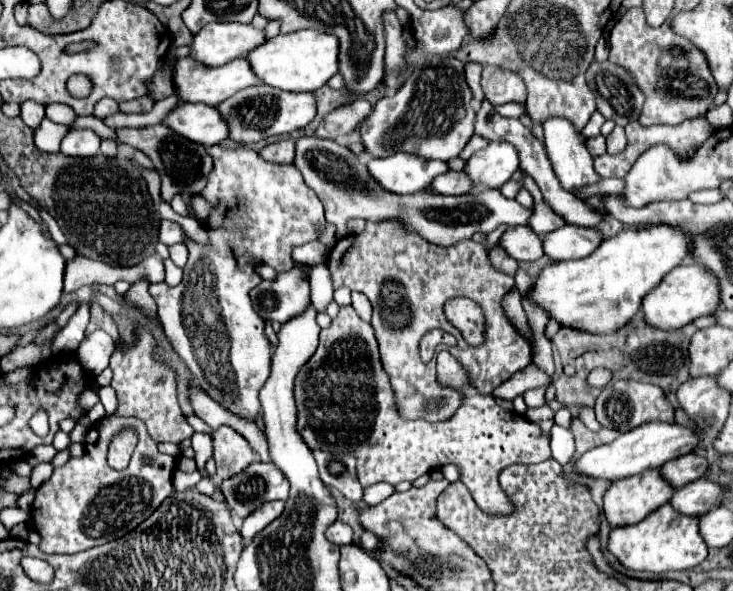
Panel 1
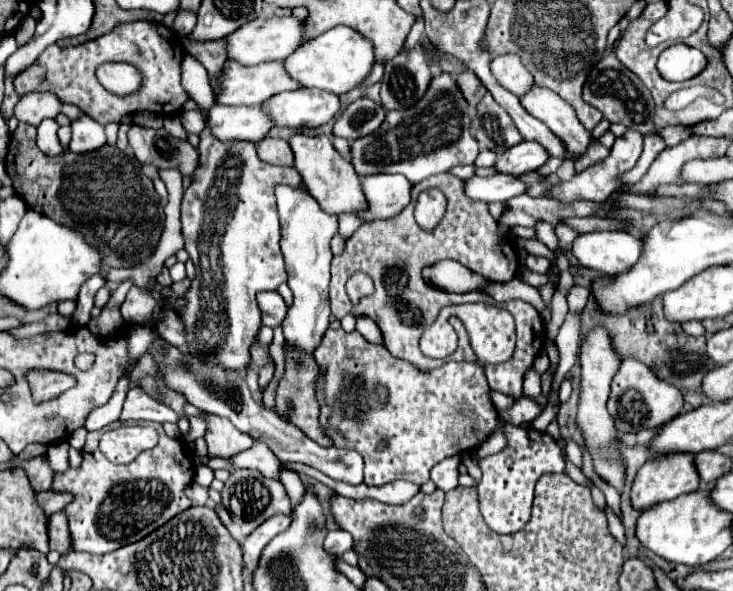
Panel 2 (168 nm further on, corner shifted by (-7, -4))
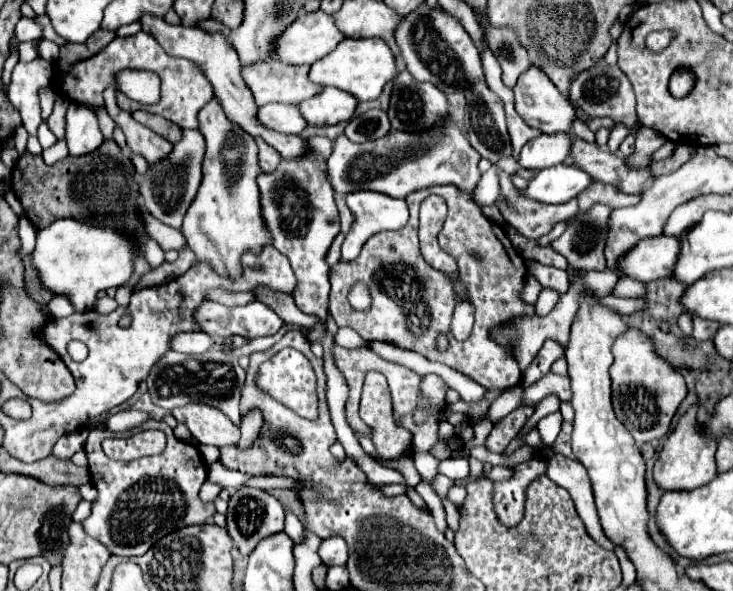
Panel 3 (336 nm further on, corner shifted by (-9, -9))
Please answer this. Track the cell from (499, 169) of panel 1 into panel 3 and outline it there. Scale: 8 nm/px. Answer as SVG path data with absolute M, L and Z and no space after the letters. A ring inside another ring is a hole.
M550 133L538 135L536 139L528 141L520 153L520 165L526 169L546 169L552 165L562 163L570 155L572 147L572 133Z

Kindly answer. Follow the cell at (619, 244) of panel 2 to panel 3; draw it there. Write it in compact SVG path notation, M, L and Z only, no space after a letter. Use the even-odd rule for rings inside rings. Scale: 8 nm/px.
M658 235L652 239L642 239L636 249L632 249L622 261L620 269L624 275L638 281L658 281L674 273L680 255L680 239Z

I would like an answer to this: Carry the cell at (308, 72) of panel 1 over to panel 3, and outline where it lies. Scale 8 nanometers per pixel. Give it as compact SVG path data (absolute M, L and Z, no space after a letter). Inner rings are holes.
M344 39L336 51L328 53L324 59L312 63L310 75L316 83L328 87L338 87L342 91L352 93L358 101L374 101L380 97L384 85L400 73L396 55L384 43L384 39Z

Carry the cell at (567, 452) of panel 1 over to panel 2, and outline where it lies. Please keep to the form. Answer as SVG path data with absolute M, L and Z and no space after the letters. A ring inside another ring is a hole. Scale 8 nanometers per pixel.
M606 506L605 513L608 520L608 529L610 530L610 534L612 534L612 536L614 536L622 544L622 547L625 551L626 536L620 519L616 516L616 514L611 510L609 506Z

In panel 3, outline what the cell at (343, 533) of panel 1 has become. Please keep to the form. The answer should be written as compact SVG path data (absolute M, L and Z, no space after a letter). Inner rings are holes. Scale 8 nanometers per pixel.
M342 537L324 539L324 541L320 543L318 553L320 553L322 563L324 563L326 567L346 565L346 561L348 561L348 547L346 547L346 541L344 541Z

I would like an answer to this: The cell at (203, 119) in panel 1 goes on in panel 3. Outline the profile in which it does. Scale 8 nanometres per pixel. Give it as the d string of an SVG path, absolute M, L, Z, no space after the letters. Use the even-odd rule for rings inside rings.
M270 103L260 107L258 119L268 129L292 135L300 135L302 129L308 125L298 105L286 105L286 103Z

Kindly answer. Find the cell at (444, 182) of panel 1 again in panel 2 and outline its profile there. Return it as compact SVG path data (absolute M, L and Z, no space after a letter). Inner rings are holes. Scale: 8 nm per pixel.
M490 174L490 176L472 176L464 180L464 192L472 200L480 202L504 202L526 190L524 182L518 178L510 178L506 174Z

